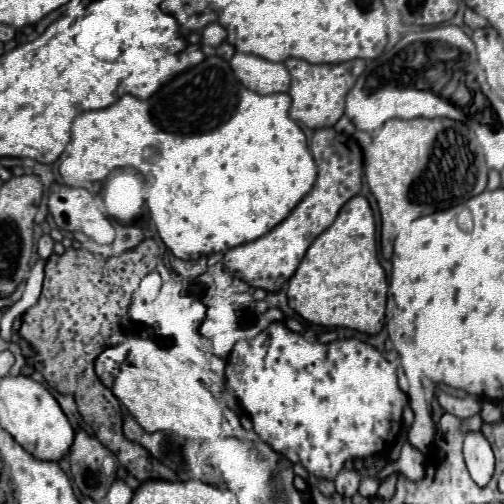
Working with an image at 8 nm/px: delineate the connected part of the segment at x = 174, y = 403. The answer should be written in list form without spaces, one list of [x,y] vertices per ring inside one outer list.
[[[130,336],[122,344],[106,346],[94,366],[100,382],[112,390],[146,432],[162,430],[194,440],[210,440],[222,432],[222,408],[212,392],[184,362],[168,356],[156,344]]]

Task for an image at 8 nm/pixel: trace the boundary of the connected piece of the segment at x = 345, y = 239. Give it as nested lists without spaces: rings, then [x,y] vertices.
[[[364,196],[348,200],[334,224],[308,248],[294,276],[288,280],[288,304],[306,322],[328,328],[352,328],[378,334],[384,322],[388,284],[376,254],[376,224]]]

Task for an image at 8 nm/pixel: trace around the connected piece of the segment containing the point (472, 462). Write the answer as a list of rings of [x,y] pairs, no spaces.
[[[466,432],[464,436],[464,462],[472,480],[484,488],[494,474],[494,452],[482,432]]]

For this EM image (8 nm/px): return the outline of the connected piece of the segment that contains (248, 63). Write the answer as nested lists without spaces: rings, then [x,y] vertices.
[[[236,52],[230,60],[230,66],[236,78],[252,92],[276,94],[288,92],[290,88],[290,74],[280,62],[268,62],[254,54]]]

